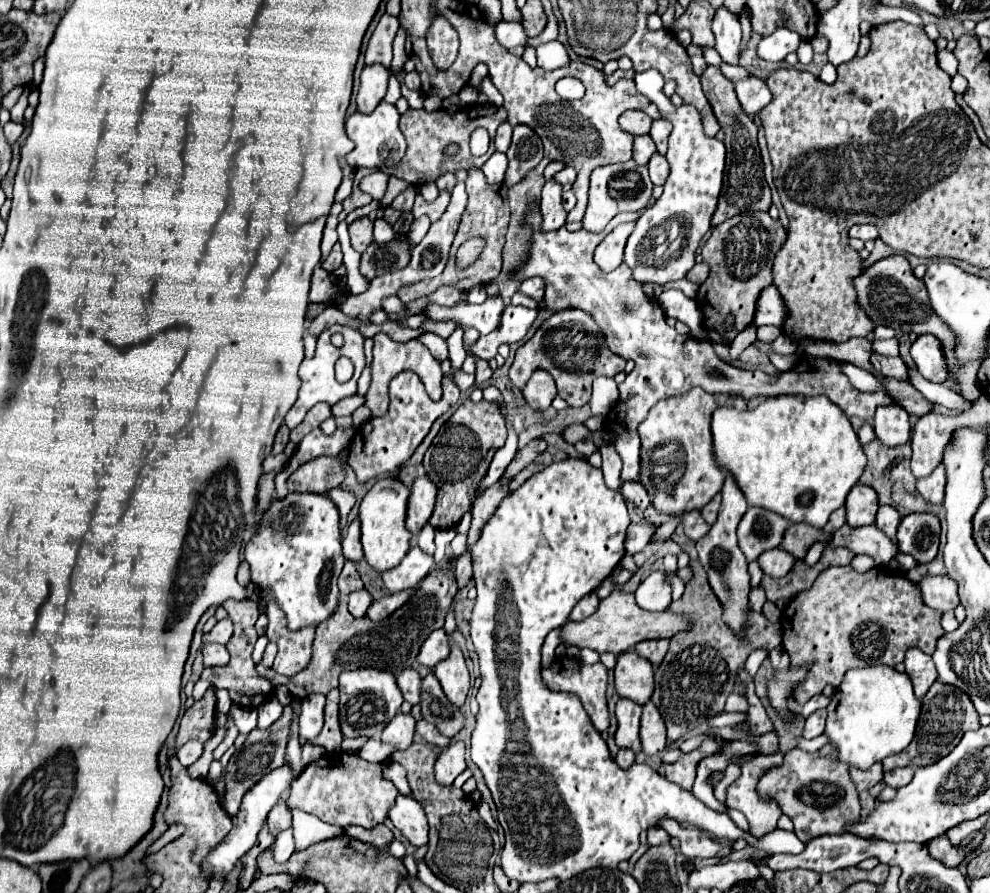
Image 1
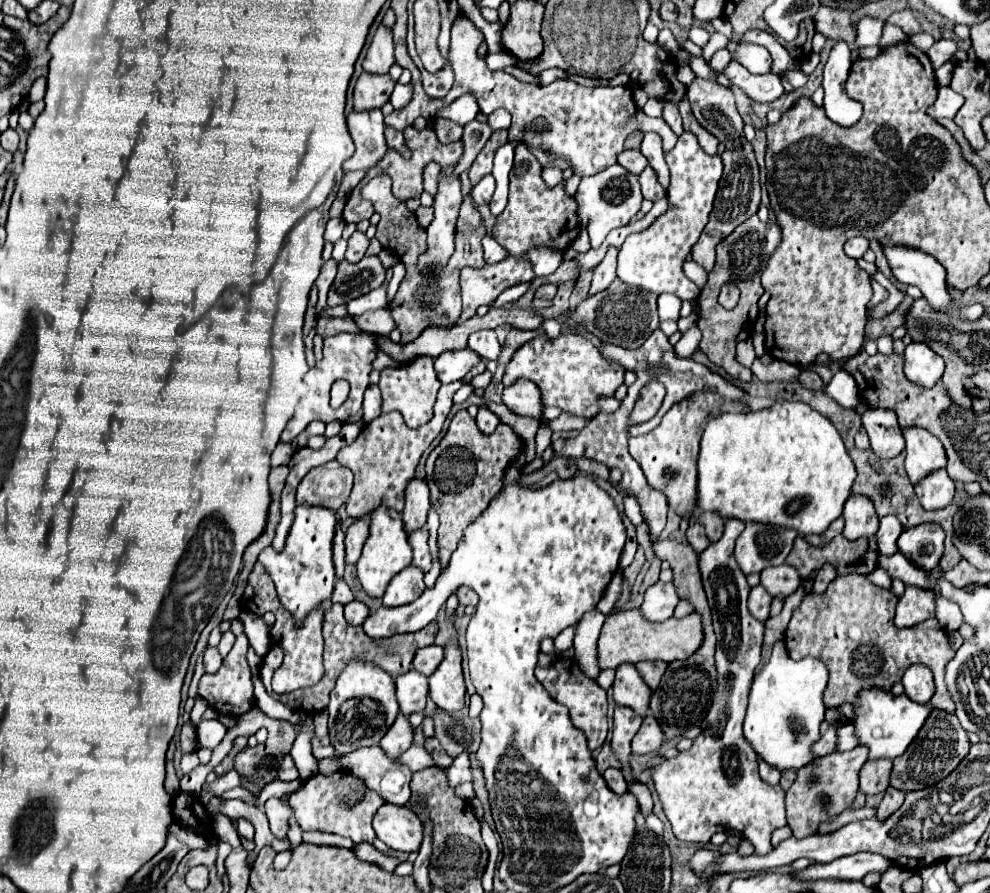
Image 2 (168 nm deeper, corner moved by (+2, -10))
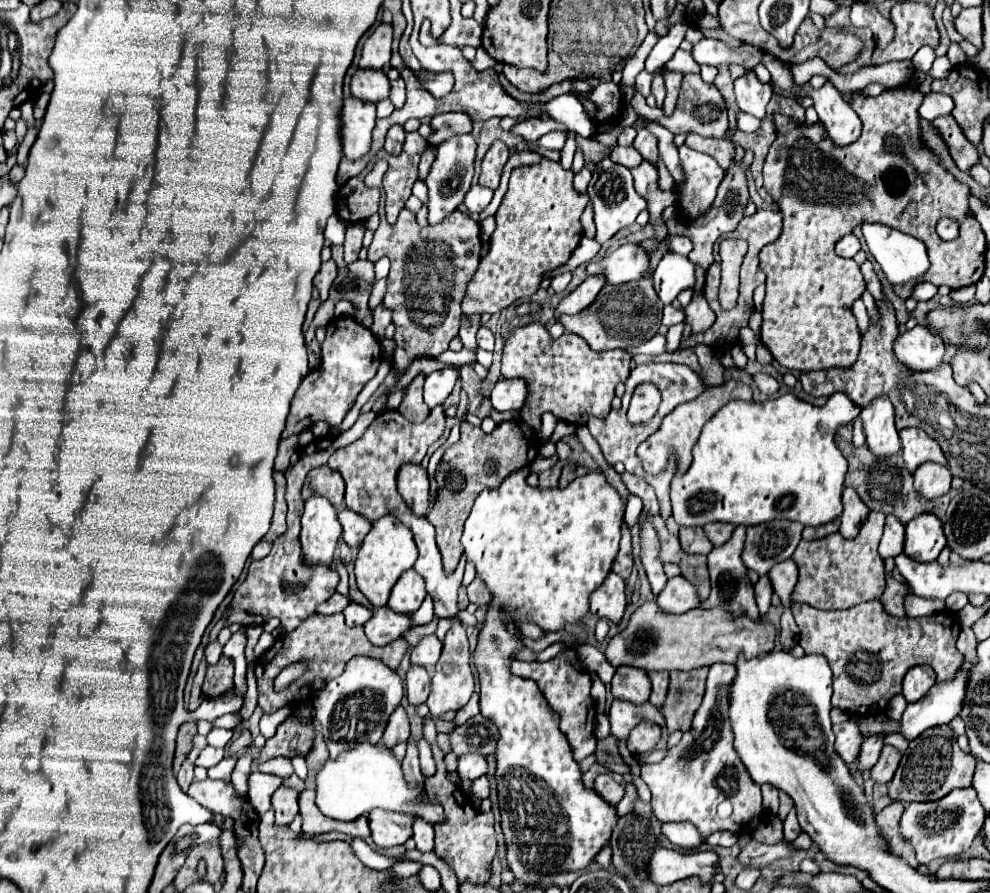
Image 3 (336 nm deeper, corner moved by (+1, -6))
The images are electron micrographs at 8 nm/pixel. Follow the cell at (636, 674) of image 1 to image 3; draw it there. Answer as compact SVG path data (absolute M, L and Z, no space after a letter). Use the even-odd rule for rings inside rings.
M618 666L612 678L612 694L618 700L628 700L632 704L644 704L650 696L650 680L642 668Z

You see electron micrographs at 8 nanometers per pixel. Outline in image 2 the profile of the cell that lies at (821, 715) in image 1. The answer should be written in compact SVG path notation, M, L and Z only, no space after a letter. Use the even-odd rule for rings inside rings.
M827 722L821 724L821 740L813 746L813 752L817 752L817 756L827 756L831 752L837 752L837 726Z

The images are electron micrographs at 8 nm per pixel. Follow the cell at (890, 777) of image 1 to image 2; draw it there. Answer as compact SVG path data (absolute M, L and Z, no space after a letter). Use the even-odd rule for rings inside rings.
M889 786L885 792L885 798L881 800L881 804L877 808L877 820L887 820L893 812L897 812L901 808L903 800L905 800L905 794L897 792L895 788Z

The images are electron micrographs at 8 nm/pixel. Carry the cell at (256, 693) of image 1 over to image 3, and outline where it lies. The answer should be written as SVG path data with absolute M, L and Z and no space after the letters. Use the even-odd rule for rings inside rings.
M226 656L220 658L216 666L208 666L206 680L202 686L202 692L206 698L218 698L234 688L234 662Z

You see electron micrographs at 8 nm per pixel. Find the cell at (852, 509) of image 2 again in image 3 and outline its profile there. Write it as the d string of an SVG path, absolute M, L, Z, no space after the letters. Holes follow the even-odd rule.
M846 488L842 494L842 504L844 512L840 516L840 534L846 538L854 538L860 532L860 524L866 522L866 516L870 514L870 508L862 504L860 496L854 492L854 488Z

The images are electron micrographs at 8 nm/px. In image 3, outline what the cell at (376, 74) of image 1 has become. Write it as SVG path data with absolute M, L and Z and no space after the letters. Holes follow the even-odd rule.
M358 70L350 82L352 94L364 102L380 102L390 94L390 82L384 70Z

